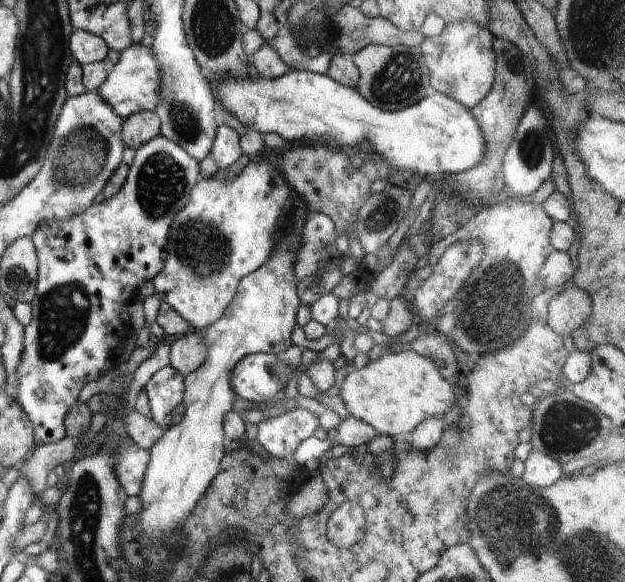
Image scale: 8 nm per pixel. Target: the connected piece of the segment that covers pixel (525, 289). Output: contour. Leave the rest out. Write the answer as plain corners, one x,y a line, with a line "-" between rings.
504,197
480,208
472,220
457,228
450,242
468,240
467,242
470,243
478,239
483,244
483,257
471,272
463,289
457,294
456,300
452,299
445,306
444,313
454,312
456,307
458,310
458,320
450,335
450,341
456,348
459,347
466,354
476,358
480,354
492,354
496,350
511,347
511,344
514,344
527,331
534,317
531,307
532,298
544,290
539,281
539,270
554,250
551,245
551,230
554,223
544,210
543,203
535,203
531,199
518,200

